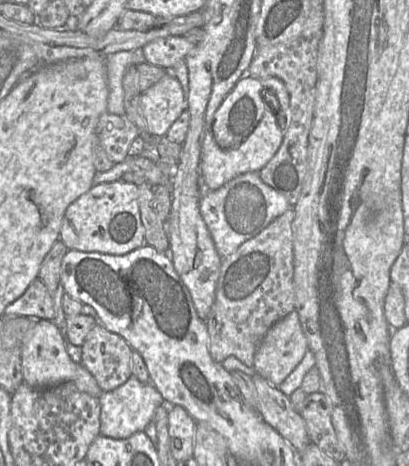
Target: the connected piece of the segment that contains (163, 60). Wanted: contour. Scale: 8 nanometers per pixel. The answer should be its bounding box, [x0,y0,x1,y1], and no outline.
[140,36,195,71]

